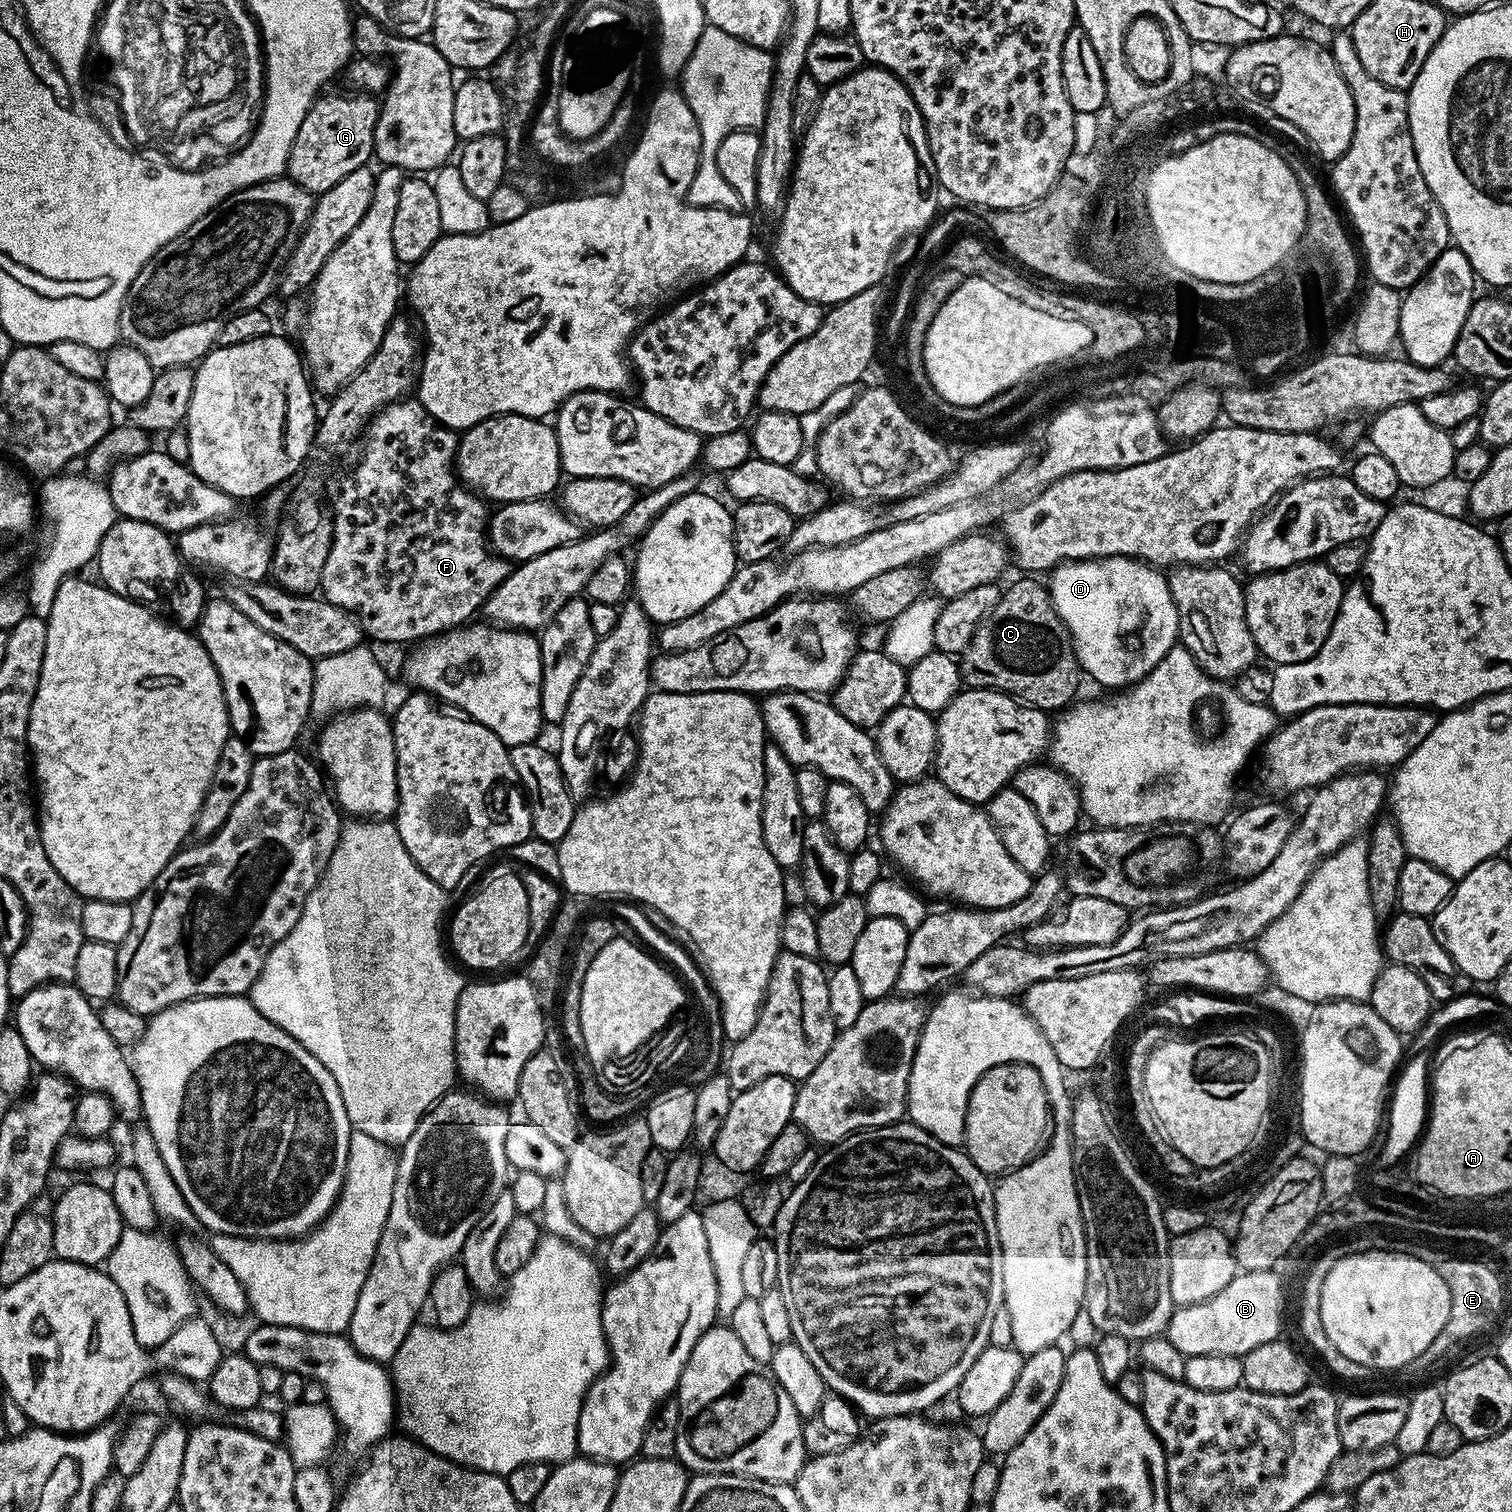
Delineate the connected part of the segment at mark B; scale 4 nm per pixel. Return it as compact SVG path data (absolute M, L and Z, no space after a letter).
M1263 1268L1257 1272L1241 1271L1218 1294L1197 1304L1181 1304L1175 1309L1166 1329L1170 1342L1186 1357L1214 1354L1215 1356L1238 1356L1243 1358L1254 1346L1277 1339L1280 1333L1280 1319L1284 1316L1284 1284L1276 1270Z

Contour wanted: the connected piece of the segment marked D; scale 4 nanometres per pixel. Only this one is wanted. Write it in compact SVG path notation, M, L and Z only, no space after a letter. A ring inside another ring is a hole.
M1102 556L1099 560L1074 560L1058 564L1051 576L1052 584L1050 583L1050 591L1052 601L1062 618L1062 622L1068 627L1069 634L1072 635L1072 645L1076 651L1080 667L1087 675L1089 672L1102 687L1116 688L1112 690L1124 690L1133 684L1137 684L1143 676L1150 674L1150 670L1154 670L1154 666L1158 666L1158 662L1162 662L1162 658L1166 658L1166 654L1171 648L1177 647L1180 634L1178 610L1174 606L1174 598L1168 585L1168 577L1159 567L1146 564L1142 560L1134 560L1131 556Z

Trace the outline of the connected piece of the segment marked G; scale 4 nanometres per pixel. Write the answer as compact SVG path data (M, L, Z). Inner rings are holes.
M332 92L329 96L317 95L313 100L306 118L302 118L302 126L298 126L298 134L294 134L294 142L288 151L286 165L287 179L292 180L298 186L302 186L307 192L319 194L338 186L346 174L354 174L354 170L365 167L374 156L374 130L380 117L380 106L375 96L367 94L347 94Z

